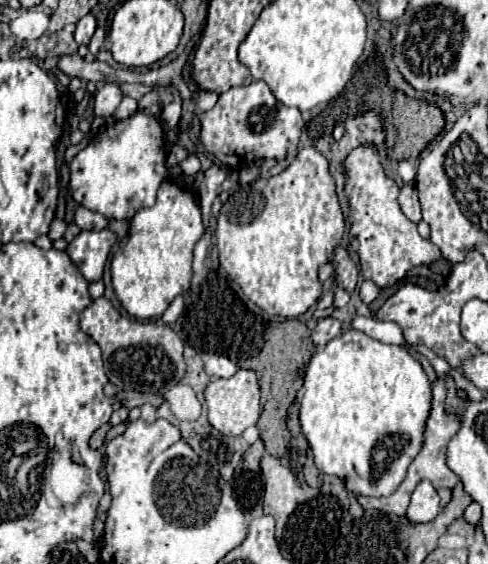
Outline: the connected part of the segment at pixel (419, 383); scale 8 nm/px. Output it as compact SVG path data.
M349 330L311 356L298 403L302 432L309 440L319 472L341 478L353 494L389 496L405 480L409 464L423 448L431 384L423 366L403 346L383 344L359 330Z

